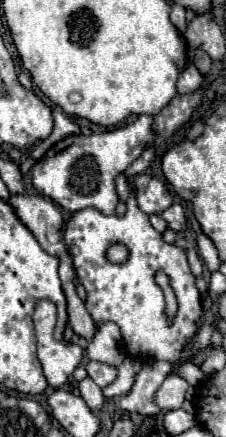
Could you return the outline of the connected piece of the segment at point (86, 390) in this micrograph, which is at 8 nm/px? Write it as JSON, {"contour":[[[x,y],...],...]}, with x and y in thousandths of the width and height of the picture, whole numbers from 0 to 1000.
{"contour":[[[381,863],[372,872],[354,872],[354,908],[372,913],[372,922],[389,927],[398,941],[425,945],[425,941],[451,936],[451,922],[460,922],[451,890],[398,863]]]}

